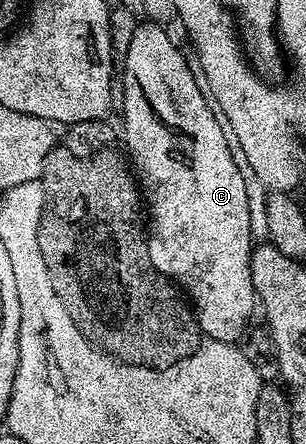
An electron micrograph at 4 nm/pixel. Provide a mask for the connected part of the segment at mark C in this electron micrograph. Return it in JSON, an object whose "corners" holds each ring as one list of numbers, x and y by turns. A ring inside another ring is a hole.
{"corners":[[155,22,141,23,134,30,134,36,130,41,130,48,126,53,124,65,122,67,122,75,125,82,125,106,122,111,122,117,124,117,124,132,122,128,122,140,124,136,125,142,128,143,129,153,127,152,127,155,130,157,131,163,134,165,134,172,135,175,138,177,138,184,139,187,142,189,143,199,146,201,146,216,147,219,150,221,150,231,147,233,148,253,150,254,150,262,163,274,163,276,166,276,169,280,175,282,186,293,187,299,190,301,191,307,196,313,196,321,200,323,201,333,203,333,203,335,207,337,207,339,217,340,218,342,226,342,227,344,236,344,237,341,239,341,241,337,243,337,245,333,249,331,250,323,248,324,248,319,251,318,252,311,257,311,258,308,256,291,254,290,254,282,252,281,252,250,254,247,254,241,251,234,249,203,246,202,245,183,242,182,241,172,238,171,237,163,234,162,233,155,230,154,230,147,228,147,228,145,226,144,225,135,222,134,222,129,220,126,218,126,218,119,214,118,214,114,211,113,211,103,209,97,206,95,205,89,202,87,201,81,198,79,197,73,194,71,194,68,194,73,192,73,192,68,190,65,188,65,187,58,184,57,182,53,180,53,179,46,176,45,170,37,168,37,168,31,169,29,167,27,161,26]]}

